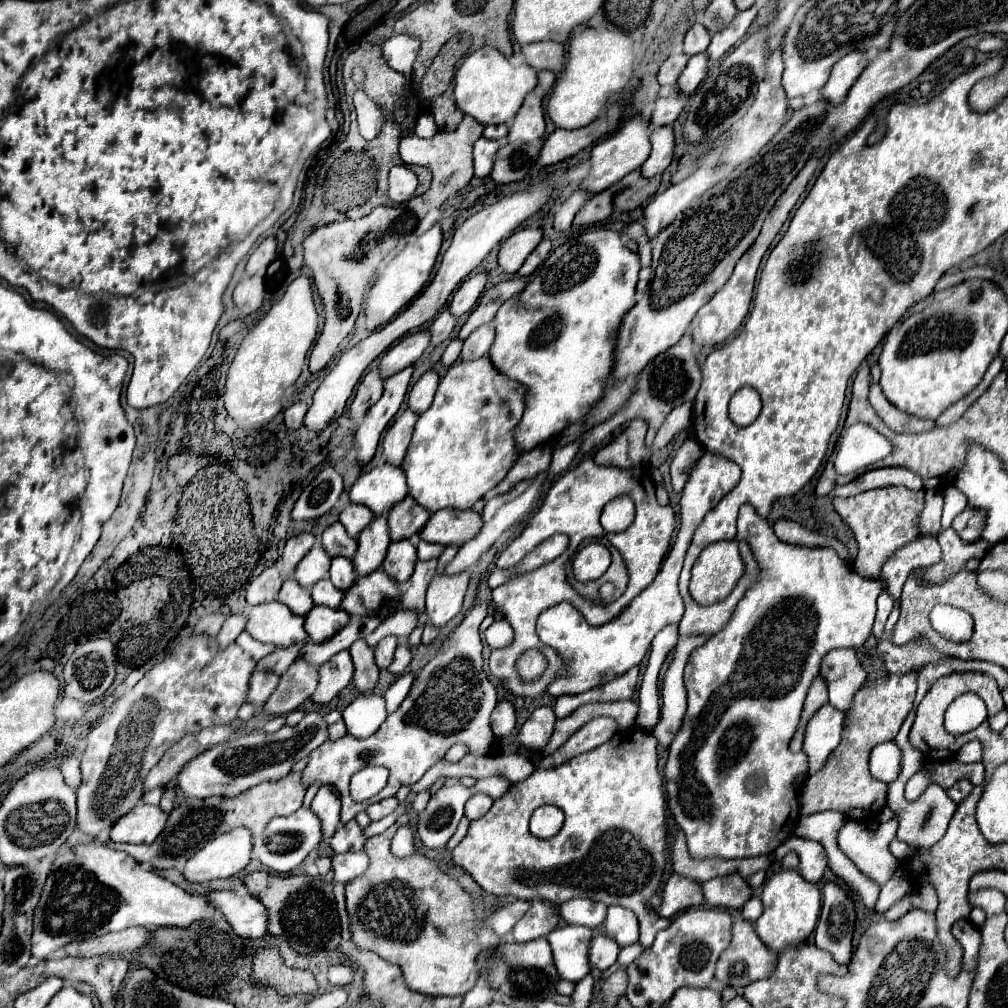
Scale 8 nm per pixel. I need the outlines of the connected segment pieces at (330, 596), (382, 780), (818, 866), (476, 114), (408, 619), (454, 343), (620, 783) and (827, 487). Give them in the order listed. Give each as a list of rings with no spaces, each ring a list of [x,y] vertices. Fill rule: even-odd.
[[[322,579],[314,585],[312,589],[312,599],[316,605],[326,605],[326,607],[340,607],[340,599],[344,599],[344,593],[340,595],[340,591],[332,585],[330,579]]]
[[[368,765],[364,768],[364,771],[360,771],[352,777],[350,795],[356,801],[364,801],[364,799],[376,795],[378,791],[382,791],[387,784],[388,777],[389,772],[386,768]]]
[[[790,837],[786,839],[778,849],[776,849],[776,859],[780,859],[780,853],[784,851],[796,851],[800,857],[800,875],[802,875],[802,863],[804,863],[804,879],[812,881],[812,883],[820,883],[826,871],[826,853],[824,847],[816,841],[810,839],[798,839],[798,837]]]
[[[480,47],[478,51],[466,55],[460,69],[456,71],[456,83],[454,83],[454,95],[456,105],[472,115],[482,125],[500,125],[500,123],[512,123],[516,117],[516,111],[522,107],[524,97],[528,91],[536,87],[536,71],[528,65],[510,65],[508,59],[494,47]]]
[[[400,605],[394,615],[390,615],[388,619],[384,619],[380,623],[380,627],[366,637],[366,643],[368,645],[378,645],[388,635],[394,635],[394,637],[402,639],[404,643],[408,643],[408,635],[414,631],[416,623],[418,623],[416,611],[404,611],[404,607]]]
[[[452,339],[450,345],[446,347],[444,355],[442,355],[442,365],[444,367],[450,367],[452,363],[456,363],[458,357],[460,357],[460,351],[462,351],[462,343],[458,339]]]
[[[626,729],[616,733],[606,745],[582,753],[568,763],[548,769],[536,769],[528,779],[514,783],[490,811],[470,823],[468,835],[454,847],[454,861],[466,869],[476,883],[496,897],[516,899],[544,899],[550,903],[564,903],[574,897],[588,897],[606,905],[628,907],[640,921],[640,943],[650,947],[658,931],[670,925],[670,919],[660,917],[648,903],[652,891],[662,883],[668,859],[668,827],[666,827],[666,787],[658,771],[656,739],[642,729]],[[542,803],[556,805],[564,811],[566,821],[552,839],[536,839],[528,831],[528,821],[534,809]]]
[[[826,465],[826,469],[822,471],[822,475],[820,475],[820,479],[818,479],[816,495],[818,495],[818,497],[824,497],[824,495],[830,493],[836,485],[842,485],[842,483],[844,483],[844,477],[834,471],[834,465]]]

